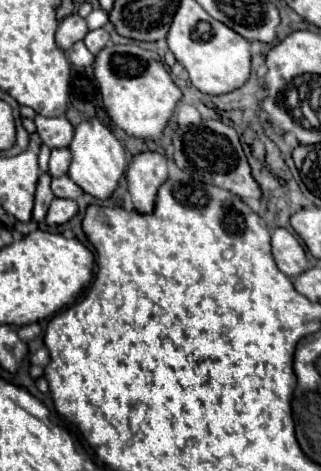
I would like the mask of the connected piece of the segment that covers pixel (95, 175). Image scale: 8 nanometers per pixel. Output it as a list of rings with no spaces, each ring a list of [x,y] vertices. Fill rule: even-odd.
[[[88,118],[80,122],[74,128],[74,138],[70,142],[70,152],[72,152],[72,164],[68,170],[68,176],[88,194],[92,194],[98,200],[106,200],[114,188],[118,186],[118,180],[122,178],[126,170],[126,150],[118,142],[118,138],[98,120],[98,118]]]

